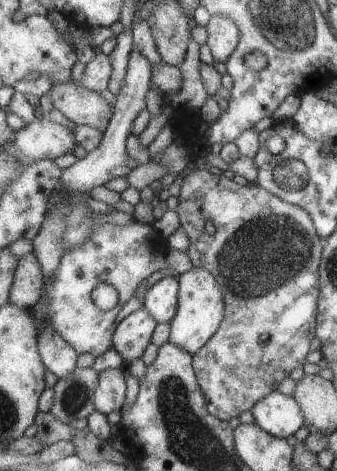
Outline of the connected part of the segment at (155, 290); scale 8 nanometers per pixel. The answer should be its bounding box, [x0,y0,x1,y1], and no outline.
[144,277,178,324]

